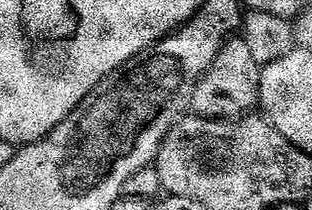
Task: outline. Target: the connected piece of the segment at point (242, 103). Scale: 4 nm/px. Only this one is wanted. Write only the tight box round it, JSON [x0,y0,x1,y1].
[190,39,263,119]

